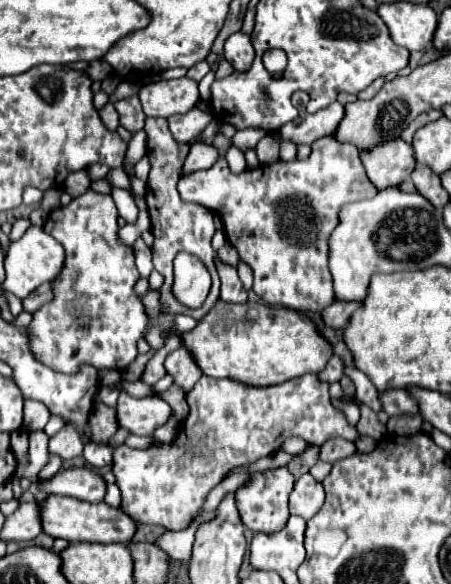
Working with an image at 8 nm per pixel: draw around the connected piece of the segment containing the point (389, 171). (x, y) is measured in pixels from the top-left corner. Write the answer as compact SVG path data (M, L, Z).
M393 139L385 145L379 145L379 149L363 153L361 161L369 181L377 189L401 185L407 179L407 171L411 175L415 169L415 153L403 139Z

